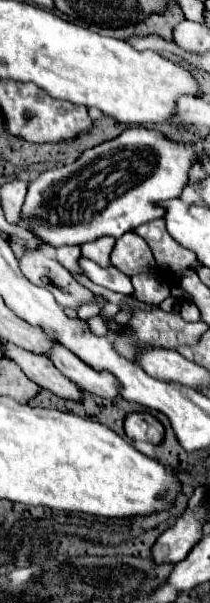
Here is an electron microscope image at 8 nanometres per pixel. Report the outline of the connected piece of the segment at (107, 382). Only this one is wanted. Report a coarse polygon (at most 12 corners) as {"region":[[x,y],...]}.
{"region":[[64,345],[48,357],[80,389],[120,397],[112,373],[78,361]]}

